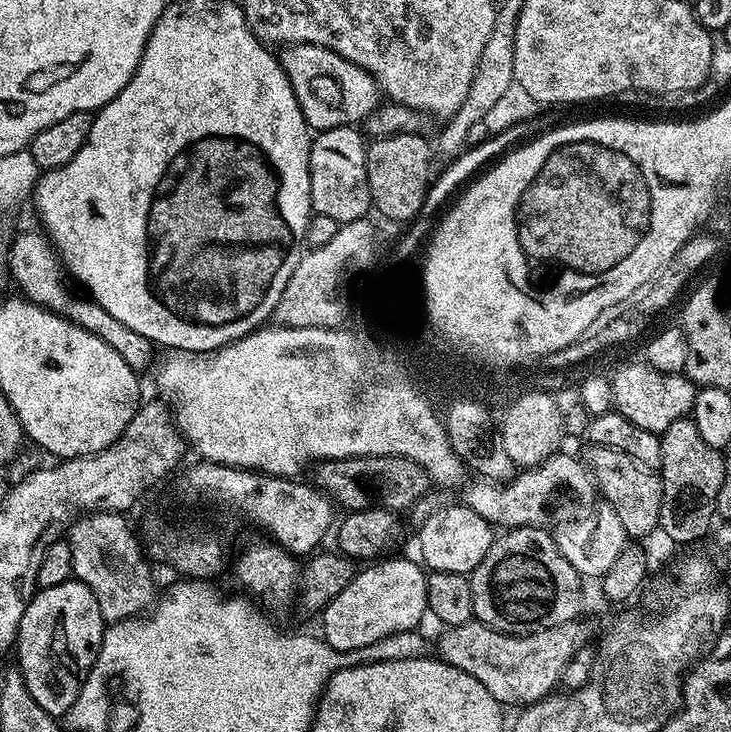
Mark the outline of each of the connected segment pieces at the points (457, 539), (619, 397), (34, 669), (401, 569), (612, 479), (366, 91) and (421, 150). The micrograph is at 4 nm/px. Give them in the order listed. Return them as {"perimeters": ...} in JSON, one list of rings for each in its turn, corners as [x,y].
{"perimeters":[[[[448,502],[442,510],[426,518],[426,522],[418,529],[418,536],[419,559],[431,571],[470,574],[478,566],[478,562],[486,558],[486,550],[490,550],[494,539],[494,528],[486,522],[486,518],[482,518],[482,514],[474,514],[474,510],[459,502]]],[[[624,364],[611,377],[612,402],[615,411],[621,412],[634,426],[642,426],[642,430],[650,430],[657,434],[666,430],[666,426],[685,419],[694,406],[694,398],[698,391],[687,376],[678,372],[663,372],[653,364]]],[[[75,578],[62,582],[58,586],[40,588],[24,607],[22,622],[16,632],[14,654],[20,658],[18,667],[24,675],[30,694],[34,694],[34,702],[42,706],[42,710],[53,714],[67,714],[74,706],[78,694],[82,690],[85,678],[100,653],[106,622],[102,618],[102,610],[90,590],[81,580]]],[[[415,559],[382,560],[361,567],[350,586],[341,590],[322,609],[322,638],[334,646],[334,650],[358,650],[362,646],[370,646],[370,642],[378,642],[378,638],[386,638],[386,634],[421,627],[420,619],[428,612],[428,577],[425,569]]],[[[594,444],[587,450],[586,467],[592,474],[595,487],[604,495],[601,497],[612,507],[614,514],[618,514],[628,537],[648,536],[652,531],[655,533],[660,527],[664,493],[659,471],[610,446]]],[[[289,44],[281,52],[284,53],[279,53],[280,65],[284,68],[285,74],[292,82],[292,87],[296,90],[300,107],[303,108],[304,115],[308,118],[309,129],[325,132],[338,126],[356,126],[367,121],[369,114],[375,108],[380,107],[382,93],[371,72],[367,72],[362,66],[334,54],[334,50],[323,48],[317,44]]],[[[399,132],[393,136],[373,139],[368,149],[368,181],[372,191],[372,206],[387,218],[399,222],[411,222],[423,210],[423,200],[427,196],[433,179],[433,145],[423,136]]]]}

